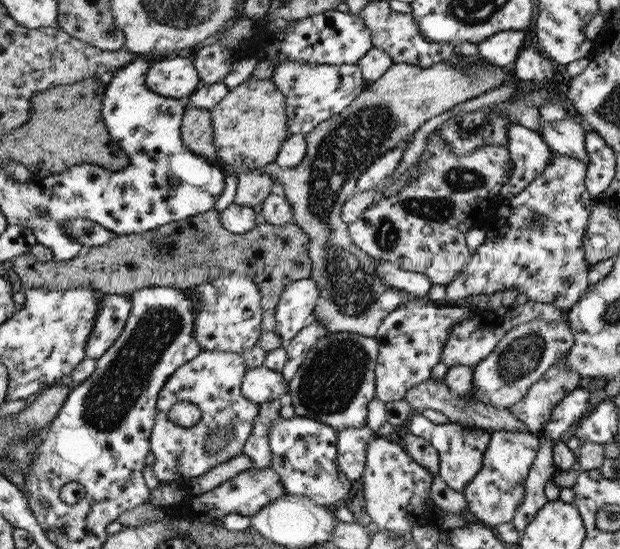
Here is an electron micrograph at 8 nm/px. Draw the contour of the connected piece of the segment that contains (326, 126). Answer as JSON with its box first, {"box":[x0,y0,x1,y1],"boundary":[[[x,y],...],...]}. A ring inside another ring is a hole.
{"box":[246,61,511,337],"boundary":[[[442,61],[432,67],[417,67],[408,64],[392,64],[369,89],[365,89],[354,101],[339,114],[316,125],[307,134],[306,157],[293,169],[279,170],[275,162],[246,172],[260,171],[274,179],[280,185],[280,192],[290,201],[294,209],[294,223],[300,226],[310,239],[309,257],[312,263],[310,278],[316,281],[320,296],[314,306],[314,320],[318,319],[326,331],[331,333],[356,333],[361,336],[376,337],[388,312],[404,304],[406,300],[417,299],[416,295],[407,295],[380,280],[376,271],[376,258],[366,254],[352,241],[348,231],[349,224],[341,218],[343,205],[352,199],[358,178],[386,151],[407,143],[413,133],[432,117],[454,108],[456,105],[486,93],[496,85],[511,79],[508,70],[498,66],[461,65],[452,61]]]}

